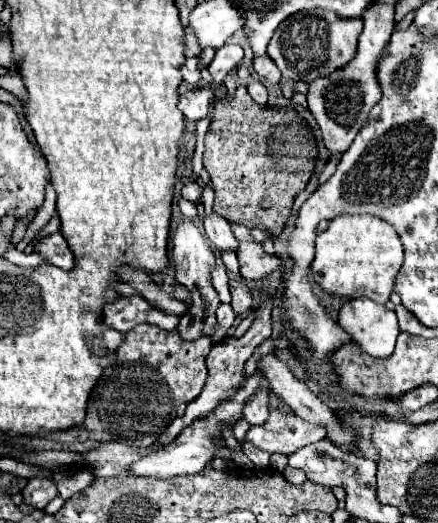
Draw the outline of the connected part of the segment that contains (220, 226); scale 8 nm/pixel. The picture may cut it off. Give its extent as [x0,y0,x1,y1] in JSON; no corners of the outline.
[202,211,236,251]

